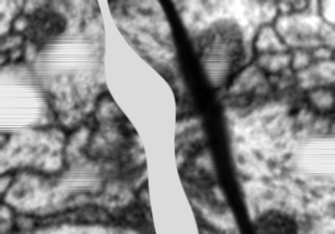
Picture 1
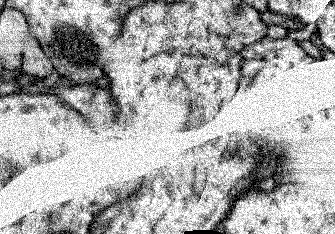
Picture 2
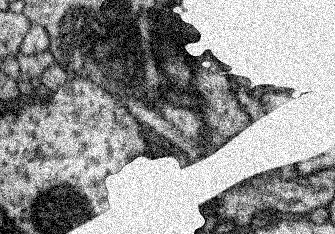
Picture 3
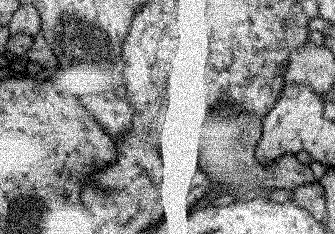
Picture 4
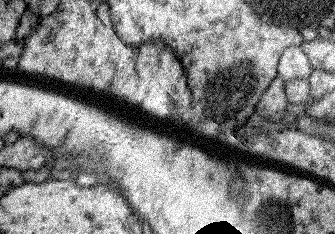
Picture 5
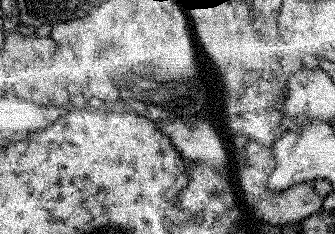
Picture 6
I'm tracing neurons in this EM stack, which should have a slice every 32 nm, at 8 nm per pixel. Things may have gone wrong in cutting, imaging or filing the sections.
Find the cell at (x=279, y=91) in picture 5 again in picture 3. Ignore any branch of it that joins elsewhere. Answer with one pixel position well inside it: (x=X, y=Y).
(x=56, y=78)

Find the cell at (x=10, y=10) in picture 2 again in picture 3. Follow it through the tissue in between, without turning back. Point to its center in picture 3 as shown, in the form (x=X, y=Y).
(x=37, y=41)

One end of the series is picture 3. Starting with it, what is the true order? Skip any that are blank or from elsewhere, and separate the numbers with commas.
3, 1, 6, 4, 5, 2

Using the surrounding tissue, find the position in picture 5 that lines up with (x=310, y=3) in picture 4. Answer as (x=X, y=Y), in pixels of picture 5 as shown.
(x=22, y=21)

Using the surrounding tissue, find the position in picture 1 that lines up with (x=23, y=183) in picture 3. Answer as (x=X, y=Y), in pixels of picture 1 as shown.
(x=307, y=206)

